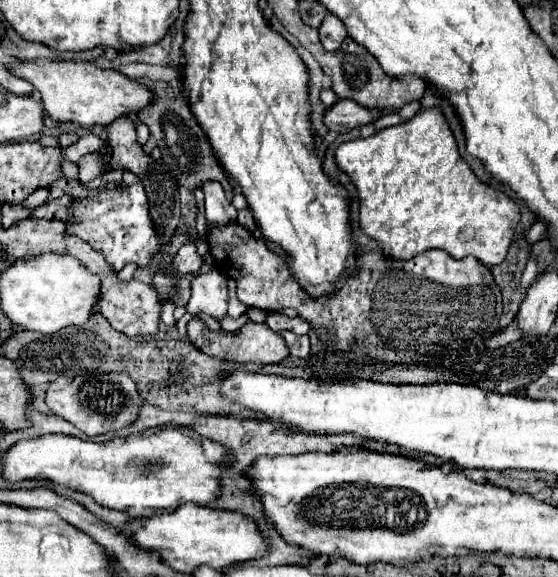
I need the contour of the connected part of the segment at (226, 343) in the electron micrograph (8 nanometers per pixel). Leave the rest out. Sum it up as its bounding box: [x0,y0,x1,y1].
[188,317,288,365]

